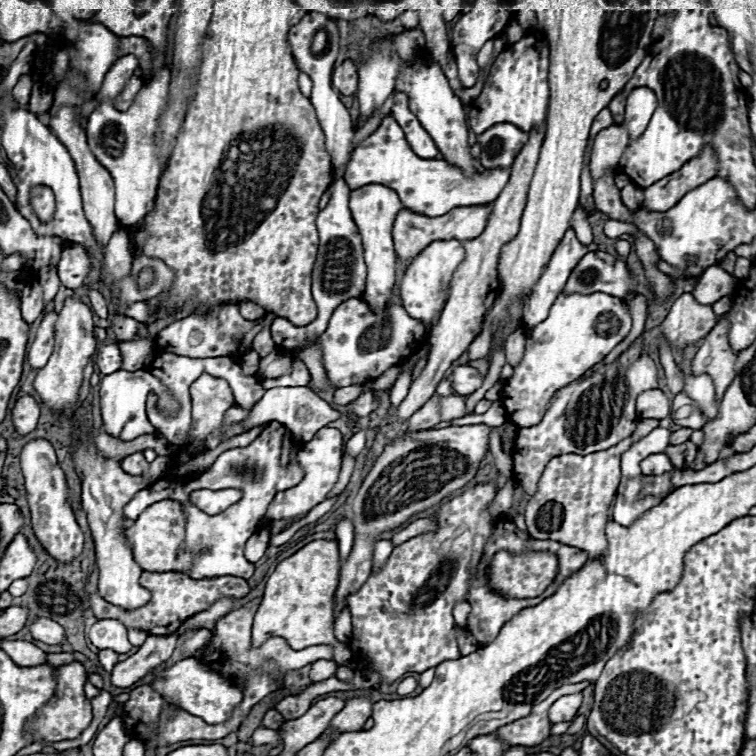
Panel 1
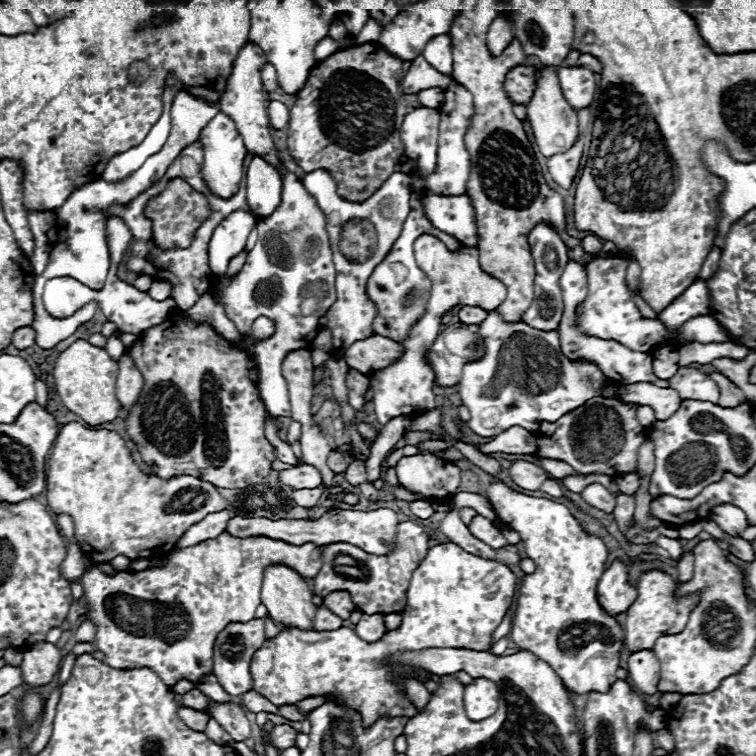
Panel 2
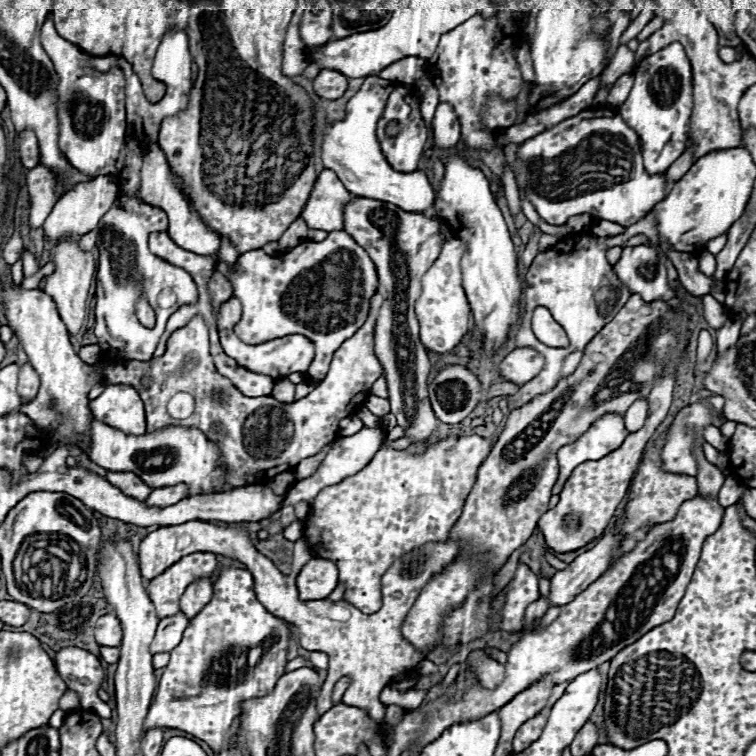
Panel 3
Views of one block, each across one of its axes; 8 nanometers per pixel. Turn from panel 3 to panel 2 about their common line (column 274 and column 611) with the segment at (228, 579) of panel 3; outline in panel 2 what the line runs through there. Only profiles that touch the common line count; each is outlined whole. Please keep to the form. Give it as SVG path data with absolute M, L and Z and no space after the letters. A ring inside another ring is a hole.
M494 480L492 484L488 484L486 498L494 508L498 520L506 528L516 530L520 534L528 558L536 562L536 570L532 574L526 574L520 580L510 638L516 642L520 650L528 650L540 660L548 662L558 672L558 676L562 678L568 690L578 694L586 694L592 690L606 692L606 688L610 688L610 684L616 680L614 672L620 666L620 652L624 648L622 644L624 630L620 628L614 616L608 616L600 608L596 600L596 584L608 560L606 544L600 538L588 534L582 528L582 524L572 516L568 506L546 498L532 498L532 496L520 494L512 490L508 484L504 484L502 480Z

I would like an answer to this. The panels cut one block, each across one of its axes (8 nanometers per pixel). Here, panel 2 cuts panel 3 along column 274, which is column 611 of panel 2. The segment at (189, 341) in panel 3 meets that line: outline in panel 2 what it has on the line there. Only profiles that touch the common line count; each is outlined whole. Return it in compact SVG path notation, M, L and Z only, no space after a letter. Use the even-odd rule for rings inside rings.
M594 396L574 412L560 416L556 422L542 424L536 436L538 444L542 444L542 456L546 458L566 460L580 474L596 472L618 476L636 470L638 448L644 440L642 430L644 428L636 420L636 404Z

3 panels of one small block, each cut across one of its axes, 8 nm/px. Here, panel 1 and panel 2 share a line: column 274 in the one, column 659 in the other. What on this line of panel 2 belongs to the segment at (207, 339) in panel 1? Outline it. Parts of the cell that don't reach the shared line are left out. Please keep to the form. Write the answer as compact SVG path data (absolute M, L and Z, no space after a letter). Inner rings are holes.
M696 278L666 310L658 314L658 318L668 328L678 328L678 324L684 324L692 316L704 316L704 314L710 314L708 288L704 280Z

